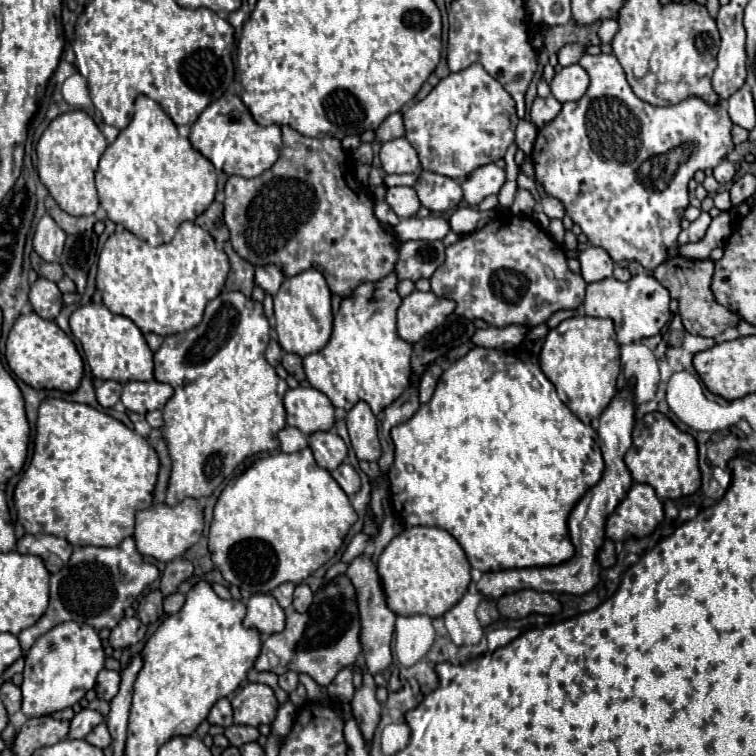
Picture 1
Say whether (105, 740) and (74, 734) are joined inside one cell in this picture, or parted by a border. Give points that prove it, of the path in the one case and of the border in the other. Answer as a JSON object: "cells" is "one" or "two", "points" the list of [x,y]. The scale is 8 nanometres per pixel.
{"cells":"two","points":[[85,739],[87,737],[87,734],[89,734],[89,732],[91,732],[93,728],[96,728],[101,722],[106,721]]}

